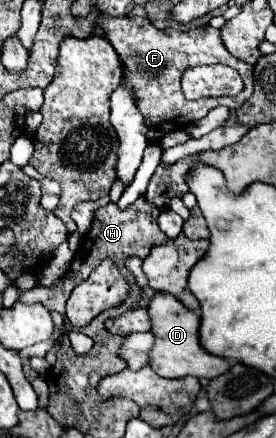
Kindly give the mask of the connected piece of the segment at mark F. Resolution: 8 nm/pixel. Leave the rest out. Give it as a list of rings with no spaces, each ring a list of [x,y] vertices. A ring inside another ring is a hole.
[[[125,16],[125,18],[103,18],[101,28],[105,30],[109,42],[113,44],[113,48],[117,50],[117,54],[121,56],[121,60],[125,64],[125,76],[133,84],[133,92],[137,96],[137,106],[139,106],[141,114],[145,116],[145,124],[149,126],[147,136],[149,136],[151,144],[159,142],[167,132],[185,128],[193,120],[207,116],[209,110],[213,110],[221,104],[231,110],[237,110],[253,92],[253,66],[247,62],[241,62],[233,54],[229,54],[219,36],[219,30],[209,24],[195,28],[195,30],[187,30],[187,32],[181,32],[175,28],[159,30],[149,22],[149,18]],[[201,64],[227,64],[227,66],[235,68],[241,74],[245,88],[237,96],[201,98],[195,102],[185,100],[185,96],[181,92],[181,76],[187,68],[201,66]]]

